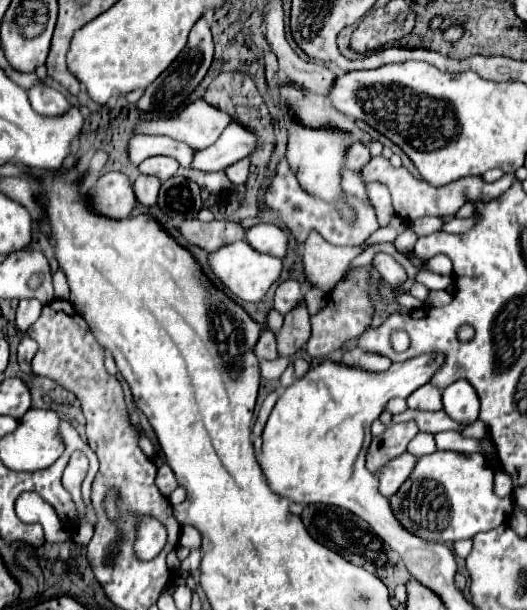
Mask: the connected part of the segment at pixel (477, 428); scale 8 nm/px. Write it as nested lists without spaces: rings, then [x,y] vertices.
[[[477,419],[469,429],[465,429],[465,431],[463,431],[463,435],[483,439],[483,437],[487,437],[487,435],[489,435],[489,431],[487,431],[487,425],[485,425],[481,419]]]

